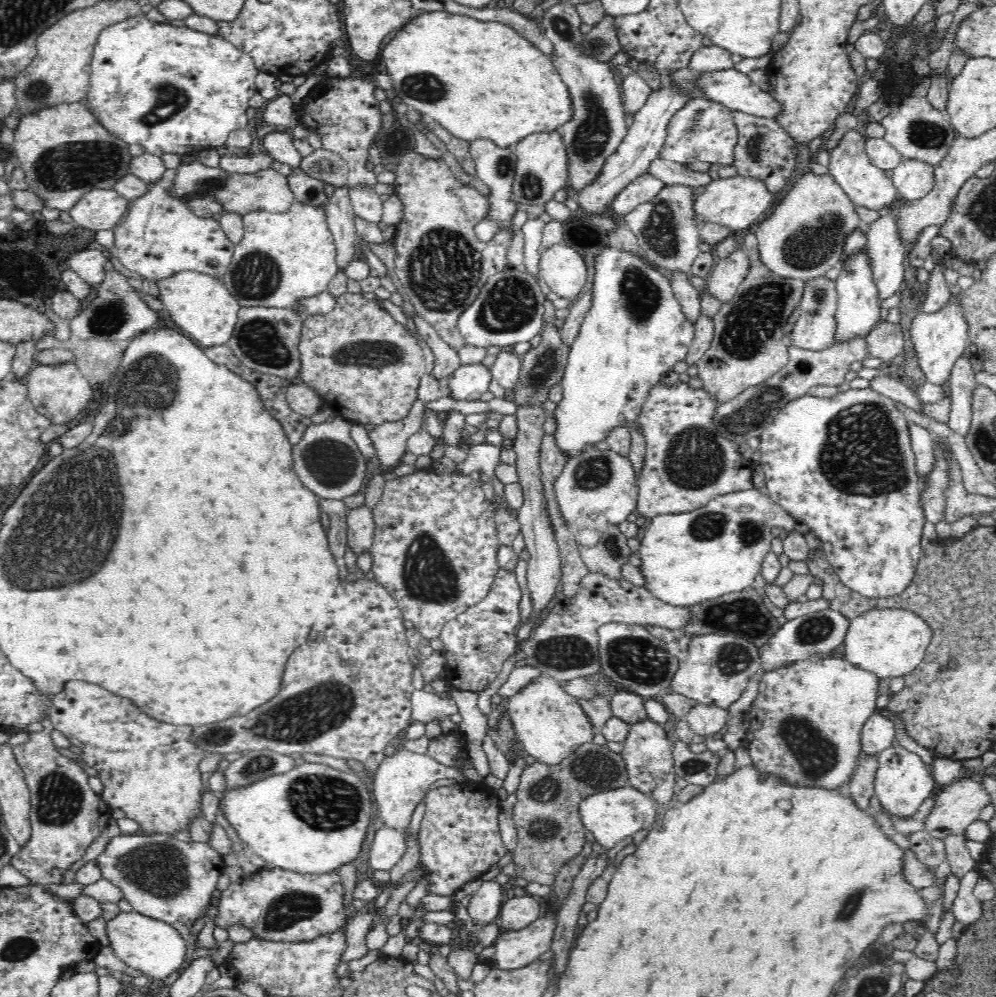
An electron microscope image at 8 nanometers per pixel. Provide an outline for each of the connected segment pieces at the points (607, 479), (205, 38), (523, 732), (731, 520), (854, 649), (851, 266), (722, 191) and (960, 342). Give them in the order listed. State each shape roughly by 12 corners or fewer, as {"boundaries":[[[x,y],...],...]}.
{"boundaries":[[[594,446],[554,481],[565,524],[595,512],[618,525],[636,513],[632,463]],[[106,25],[85,94],[147,153],[248,128],[258,69],[216,34]],[[536,676],[506,714],[528,755],[556,764],[595,733],[561,682]],[[756,487],[647,520],[645,591],[694,606],[750,587],[795,518]],[[912,611],[848,621],[837,653],[878,680],[920,664],[929,626]],[[866,250],[835,279],[833,344],[885,322]],[[737,175],[694,195],[694,223],[736,232],[759,223],[774,195]],[[959,298],[910,322],[928,383],[944,385],[969,344]]]}

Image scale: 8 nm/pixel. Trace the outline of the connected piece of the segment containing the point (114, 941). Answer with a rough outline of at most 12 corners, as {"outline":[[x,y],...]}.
{"outline":[[120,912],[104,922],[126,966],[158,980],[186,966],[174,925]]}

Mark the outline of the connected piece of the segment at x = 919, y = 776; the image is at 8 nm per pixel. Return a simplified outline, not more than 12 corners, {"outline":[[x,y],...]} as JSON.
{"outline":[[899,744],[875,755],[872,791],[890,818],[936,792],[931,769]]}

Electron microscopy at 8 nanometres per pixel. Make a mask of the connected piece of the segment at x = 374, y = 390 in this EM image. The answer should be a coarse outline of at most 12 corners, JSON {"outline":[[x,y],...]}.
{"outline":[[348,290],[303,316],[300,380],[358,424],[406,418],[424,351]]}

